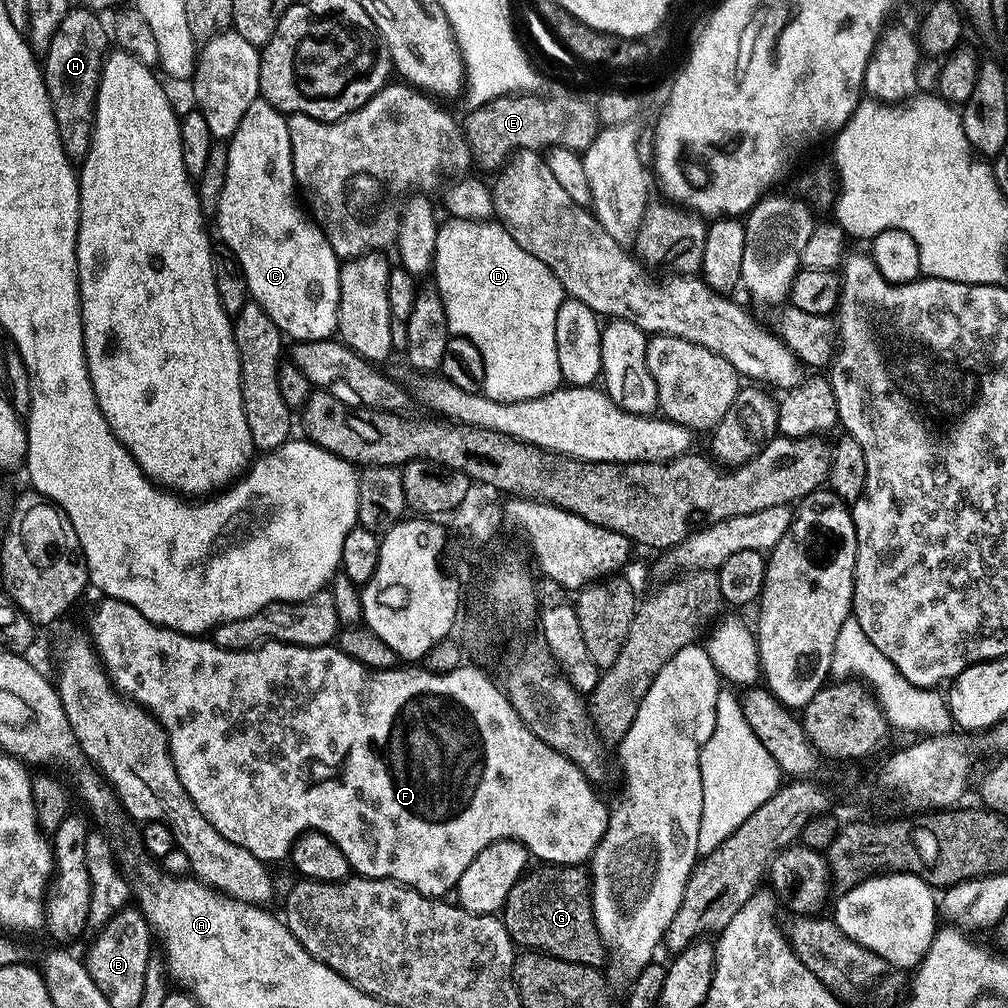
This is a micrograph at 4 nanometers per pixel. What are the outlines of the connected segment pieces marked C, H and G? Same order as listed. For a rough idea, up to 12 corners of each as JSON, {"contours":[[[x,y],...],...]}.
{"contours":[[[285,113],[227,141],[221,243],[291,341],[331,339],[341,261],[298,199]],[[69,7],[42,56],[62,150],[83,161],[110,32]],[[583,865],[538,867],[502,909],[513,943],[601,969]]]}

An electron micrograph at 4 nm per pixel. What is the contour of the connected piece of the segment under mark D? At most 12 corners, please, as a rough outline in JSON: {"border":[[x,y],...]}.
{"border":[[448,218],[434,287],[483,395],[563,381],[556,275],[503,224]]}

